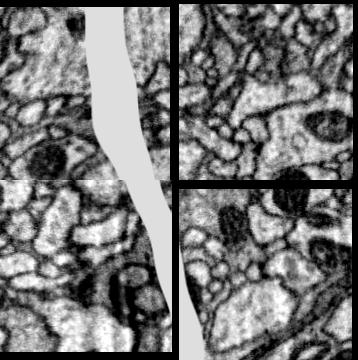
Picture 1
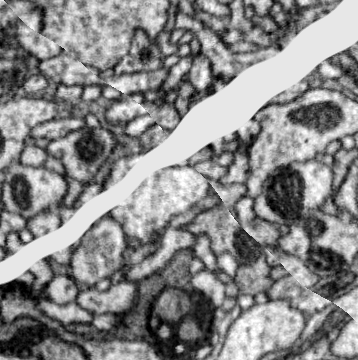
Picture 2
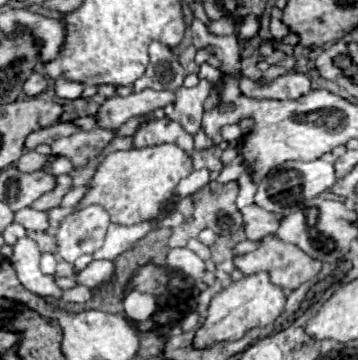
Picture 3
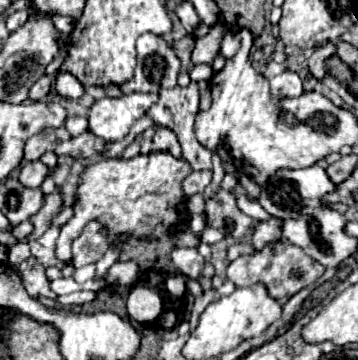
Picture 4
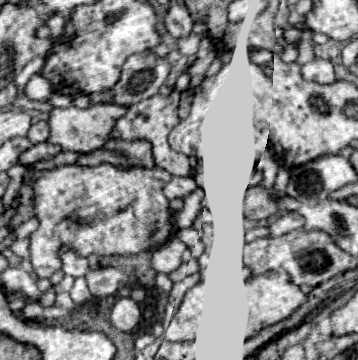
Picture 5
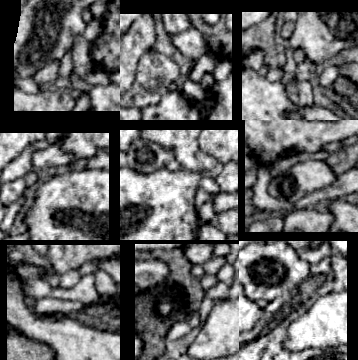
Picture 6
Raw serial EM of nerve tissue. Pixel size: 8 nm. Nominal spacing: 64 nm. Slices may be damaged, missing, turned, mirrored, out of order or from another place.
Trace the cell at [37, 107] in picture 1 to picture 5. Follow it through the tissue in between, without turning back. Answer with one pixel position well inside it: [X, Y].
[38, 90]

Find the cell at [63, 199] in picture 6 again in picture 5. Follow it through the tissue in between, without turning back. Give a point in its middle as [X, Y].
[108, 210]

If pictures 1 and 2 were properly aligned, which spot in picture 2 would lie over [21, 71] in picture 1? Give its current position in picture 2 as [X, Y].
[52, 57]

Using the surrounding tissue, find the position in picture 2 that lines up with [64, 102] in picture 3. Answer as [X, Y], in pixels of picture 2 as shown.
[63, 100]

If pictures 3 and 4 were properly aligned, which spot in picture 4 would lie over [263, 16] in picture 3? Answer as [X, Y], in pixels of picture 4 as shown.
[260, 15]

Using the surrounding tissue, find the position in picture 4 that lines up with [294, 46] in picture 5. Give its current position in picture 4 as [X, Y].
[269, 57]

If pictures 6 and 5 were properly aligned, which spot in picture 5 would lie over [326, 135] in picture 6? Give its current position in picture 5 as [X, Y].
[344, 133]

